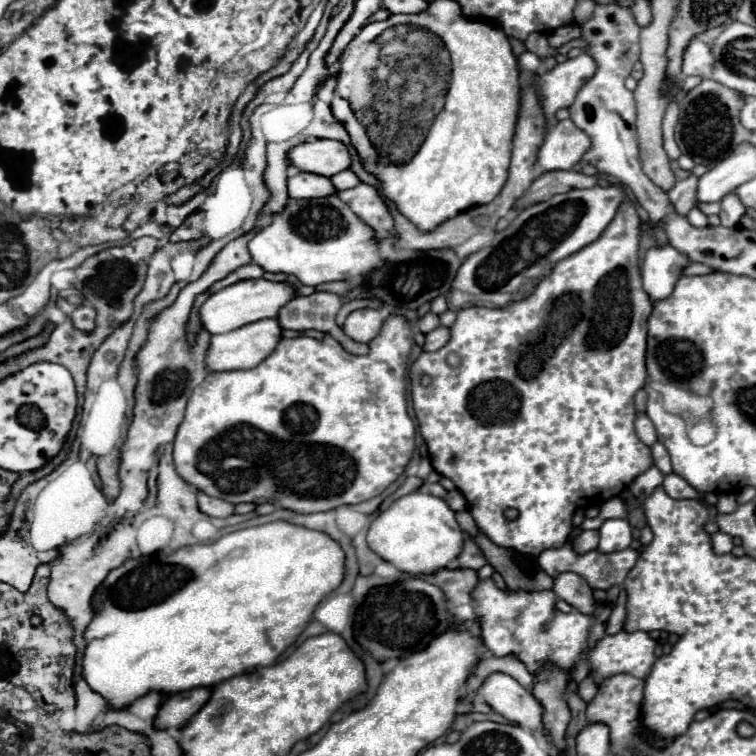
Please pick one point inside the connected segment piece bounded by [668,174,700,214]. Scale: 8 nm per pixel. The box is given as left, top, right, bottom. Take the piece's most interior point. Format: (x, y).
(682, 195)

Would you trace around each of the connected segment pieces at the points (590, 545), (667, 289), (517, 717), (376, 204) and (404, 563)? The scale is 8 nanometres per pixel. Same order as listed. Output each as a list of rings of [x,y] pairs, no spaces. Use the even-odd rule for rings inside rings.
[[[584,530],[576,540],[574,540],[574,552],[578,552],[580,556],[596,550],[598,548],[598,530]]]
[[[670,244],[650,248],[642,262],[642,280],[648,296],[654,302],[670,296],[686,264],[688,258],[682,256],[678,250],[674,250]]]
[[[492,674],[482,682],[480,694],[506,720],[520,724],[540,736],[548,736],[542,724],[542,704],[534,700],[532,692],[518,684],[508,674]]]
[[[360,182],[356,188],[338,192],[338,196],[352,208],[354,214],[374,228],[378,238],[386,238],[394,230],[394,218],[376,186]]]
[[[412,492],[398,498],[388,510],[376,516],[368,532],[370,548],[380,558],[412,576],[434,574],[446,568],[458,558],[458,552],[462,552],[464,538],[466,534],[458,526],[456,512],[448,506],[448,502],[424,492]]]

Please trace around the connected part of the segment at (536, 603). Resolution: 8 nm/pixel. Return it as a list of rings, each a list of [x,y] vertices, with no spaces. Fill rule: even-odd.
[[[482,580],[476,590],[474,598],[478,602],[476,606],[476,618],[480,620],[482,628],[482,640],[484,640],[484,650],[490,650],[494,656],[506,656],[506,654],[518,654],[518,658],[528,666],[528,670],[534,674],[546,660],[554,662],[562,670],[574,668],[574,664],[580,660],[586,640],[588,640],[588,626],[594,620],[594,616],[586,616],[580,612],[570,612],[562,614],[554,610],[556,594],[552,590],[546,592],[510,592],[510,590],[500,590],[496,588],[494,580]]]

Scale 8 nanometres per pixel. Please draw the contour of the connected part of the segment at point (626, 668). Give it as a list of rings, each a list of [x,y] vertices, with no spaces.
[[[618,632],[604,636],[594,650],[588,652],[590,668],[596,672],[596,684],[614,674],[632,674],[648,678],[654,666],[656,642],[646,632]]]

